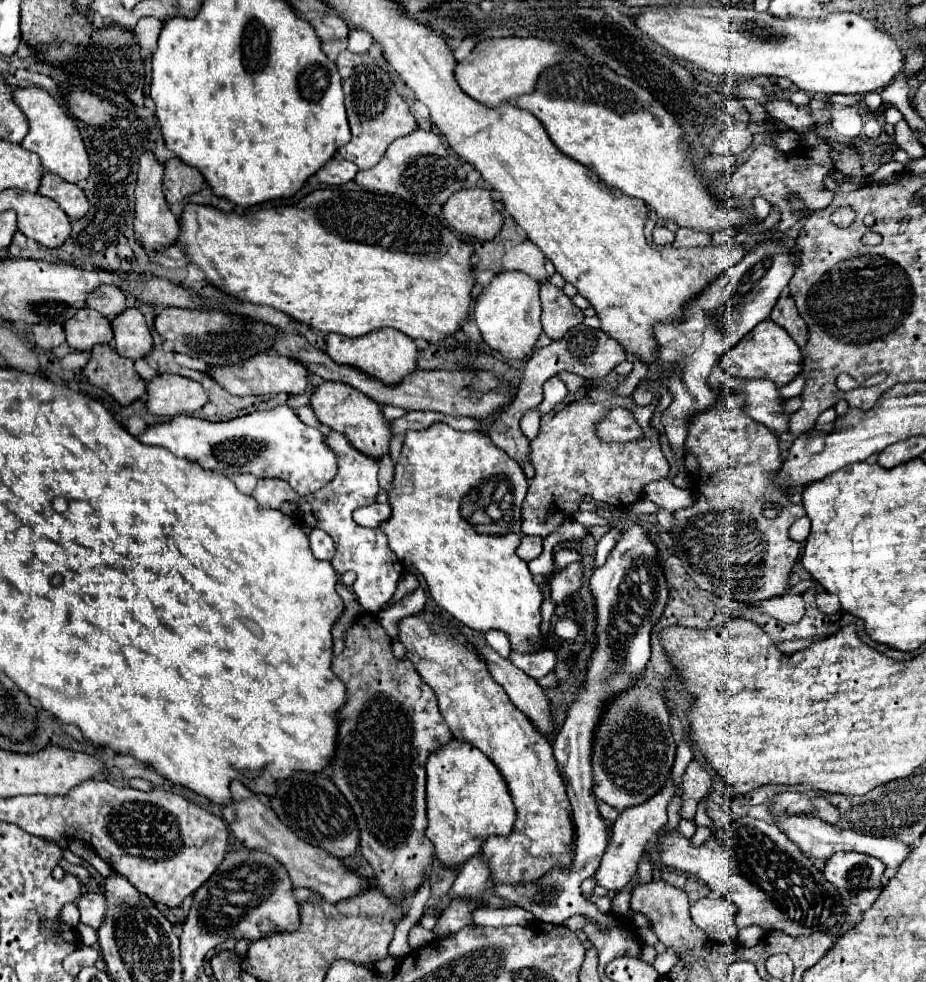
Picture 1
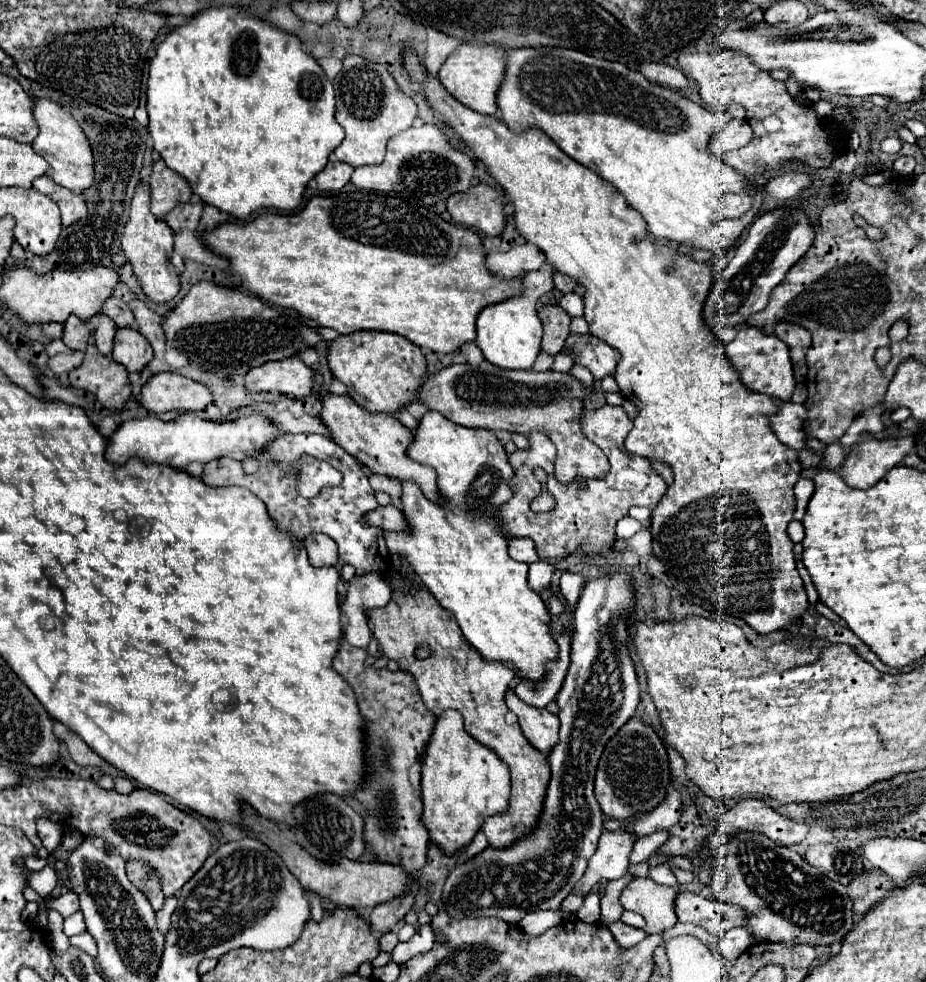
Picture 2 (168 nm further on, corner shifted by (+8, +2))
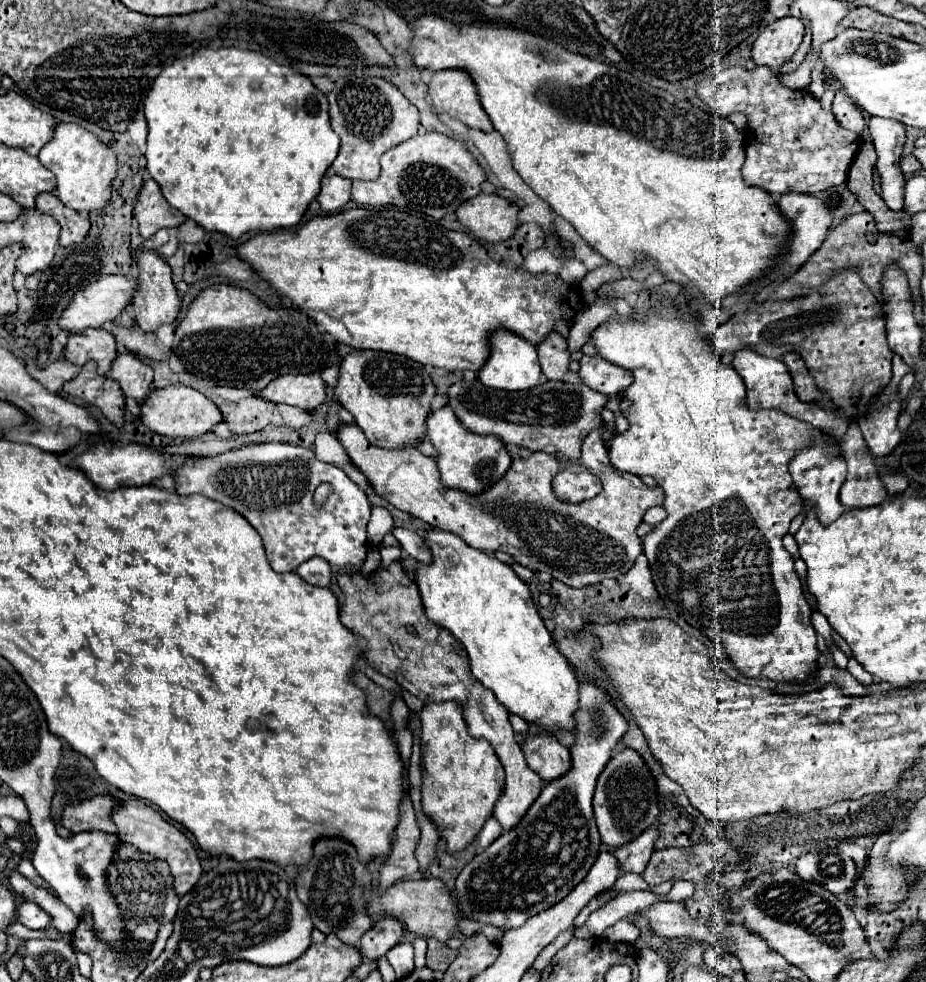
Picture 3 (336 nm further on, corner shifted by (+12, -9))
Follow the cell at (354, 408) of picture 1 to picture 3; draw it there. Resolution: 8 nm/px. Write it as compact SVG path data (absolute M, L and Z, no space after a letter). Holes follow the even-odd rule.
M345 424L339 428L337 438L345 446L347 454L351 456L353 464L367 476L373 490L391 502L395 508L425 520L429 526L447 530L463 538L471 548L483 550L483 552L507 552L515 562L521 566L533 570L533 572L549 572L551 576L559 576L559 582L571 586L571 588L585 588L593 586L605 580L617 580L621 574L625 574L637 560L639 554L643 554L643 542L637 536L637 526L643 522L643 516L649 508L661 506L663 492L661 488L647 488L641 478L633 474L623 474L615 468L611 468L607 446L603 442L603 428L591 432L583 440L583 450L579 456L579 464L583 464L591 474L595 474L601 480L601 492L591 498L577 504L561 502L553 494L553 476L561 470L561 462L555 460L555 456L547 452L533 452L527 460L519 458L513 460L511 468L503 474L499 482L495 482L491 488L479 492L479 494L467 494L461 490L453 490L441 484L437 462L429 456L423 456L417 448L401 448L401 450L383 450L379 446L373 446L361 428L357 424Z

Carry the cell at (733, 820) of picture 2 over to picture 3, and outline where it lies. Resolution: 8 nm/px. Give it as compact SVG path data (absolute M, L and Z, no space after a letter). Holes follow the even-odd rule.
M728 840L721 842L705 842L705 844L697 844L697 846L689 846L689 848L663 848L663 850L655 850L651 854L651 860L647 864L647 870L643 874L643 880L649 886L657 886L665 880L689 880L695 884L695 892L691 898L683 900L683 904L687 906L691 918L699 920L699 918L711 918L715 914L727 912L729 910L729 900L723 894L723 884L717 878L717 874L721 872L723 864L737 864L743 860L735 847Z

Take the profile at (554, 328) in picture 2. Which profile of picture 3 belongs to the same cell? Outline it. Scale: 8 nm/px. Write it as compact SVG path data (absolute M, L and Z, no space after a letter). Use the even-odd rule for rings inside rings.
M551 332L551 336L539 344L539 364L547 380L565 380L569 372L571 354L567 350L567 340L559 332Z

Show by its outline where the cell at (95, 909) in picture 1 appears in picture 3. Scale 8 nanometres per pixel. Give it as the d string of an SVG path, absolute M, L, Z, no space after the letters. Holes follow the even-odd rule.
M21 902L15 914L15 920L21 922L23 926L31 928L31 930L43 930L49 926L49 914L45 914L37 904L33 902Z

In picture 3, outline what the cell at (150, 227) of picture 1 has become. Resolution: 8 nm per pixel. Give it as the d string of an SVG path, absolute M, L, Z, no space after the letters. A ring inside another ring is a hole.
M135 252L135 260L139 264L139 290L133 298L135 322L143 332L157 332L163 324L173 324L181 310L181 298L171 280L171 268L167 262L155 252Z

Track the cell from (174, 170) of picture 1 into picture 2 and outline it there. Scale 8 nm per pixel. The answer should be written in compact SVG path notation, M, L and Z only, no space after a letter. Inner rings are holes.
M163 159L155 161L153 173L149 175L151 185L151 213L157 217L167 215L177 203L187 203L191 199L191 185L183 181L179 173L171 171Z

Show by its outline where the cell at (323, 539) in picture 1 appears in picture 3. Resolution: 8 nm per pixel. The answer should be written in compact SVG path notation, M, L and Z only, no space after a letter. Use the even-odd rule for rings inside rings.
M317 556L311 558L311 560L307 560L307 562L303 562L297 568L297 574L305 582L309 582L313 586L323 586L325 588L331 582L331 566L327 564L327 560L319 560Z

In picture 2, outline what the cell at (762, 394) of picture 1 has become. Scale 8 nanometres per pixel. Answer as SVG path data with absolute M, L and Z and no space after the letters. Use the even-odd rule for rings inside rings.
M785 401L781 403L781 411L775 411L769 417L769 425L781 443L799 451L805 447L805 439L807 439L807 435L803 433L803 417L807 417L803 405Z

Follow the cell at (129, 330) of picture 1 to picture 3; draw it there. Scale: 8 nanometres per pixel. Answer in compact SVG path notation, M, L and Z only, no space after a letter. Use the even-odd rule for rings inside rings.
M119 354L107 376L117 380L123 394L127 398L135 398L139 404L145 402L153 382L153 370L135 354Z

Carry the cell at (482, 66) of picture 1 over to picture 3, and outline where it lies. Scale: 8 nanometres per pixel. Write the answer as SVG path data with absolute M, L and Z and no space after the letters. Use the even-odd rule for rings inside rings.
M463 70L435 72L429 82L429 96L437 114L447 114L469 128L493 132L493 124L479 104L475 84Z

